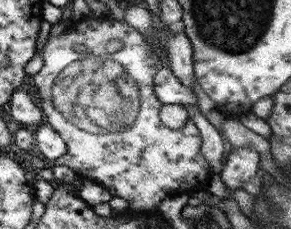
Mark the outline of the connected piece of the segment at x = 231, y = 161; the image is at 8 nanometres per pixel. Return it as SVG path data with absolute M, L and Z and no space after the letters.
M233 147L221 173L215 180L225 184L230 192L241 190L245 181L256 181L259 153L251 147Z

